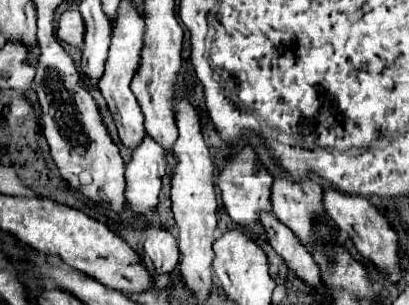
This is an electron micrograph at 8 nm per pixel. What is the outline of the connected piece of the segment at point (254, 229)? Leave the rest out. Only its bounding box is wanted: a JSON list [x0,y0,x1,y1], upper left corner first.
[217,147,273,239]

